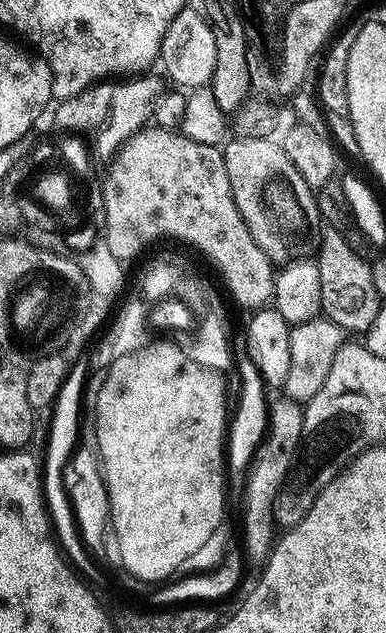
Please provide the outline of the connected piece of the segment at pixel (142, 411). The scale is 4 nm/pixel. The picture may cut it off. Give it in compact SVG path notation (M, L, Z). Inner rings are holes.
M174 341L144 344L135 353L125 355L108 367L108 380L99 399L100 418L95 422L99 456L103 464L103 479L107 482L107 505L109 507L109 526L113 531L115 545L119 547L119 561L132 579L143 582L163 584L168 581L167 572L180 559L186 558L195 547L199 547L210 534L215 523L225 519L223 512L223 472L225 474L225 435L228 433L229 406L223 399L223 386L215 382L216 375L200 367L186 355Z

